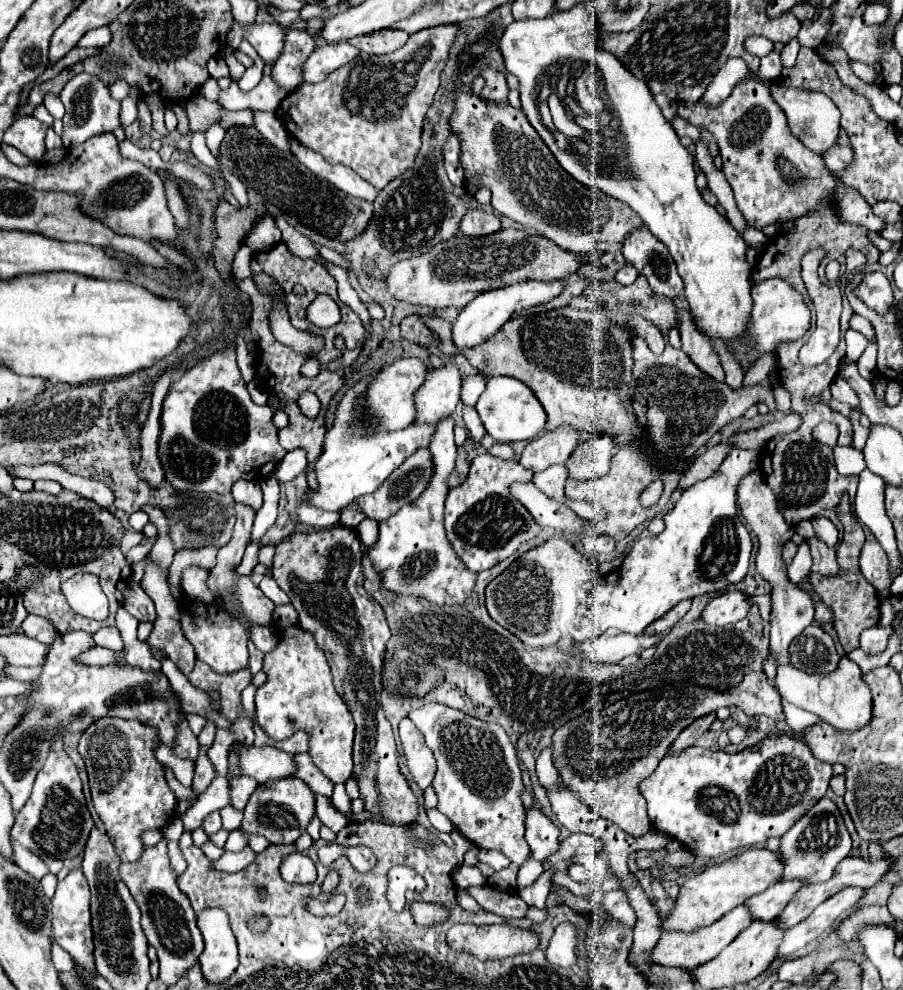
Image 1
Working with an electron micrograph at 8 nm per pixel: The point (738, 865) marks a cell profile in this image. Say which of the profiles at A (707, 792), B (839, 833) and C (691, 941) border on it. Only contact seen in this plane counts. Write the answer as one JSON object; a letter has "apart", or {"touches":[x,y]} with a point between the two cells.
{"A":{"touches":[748,846]},"B":{"touches":[783,863]},"C":{"touches":[704,925]}}

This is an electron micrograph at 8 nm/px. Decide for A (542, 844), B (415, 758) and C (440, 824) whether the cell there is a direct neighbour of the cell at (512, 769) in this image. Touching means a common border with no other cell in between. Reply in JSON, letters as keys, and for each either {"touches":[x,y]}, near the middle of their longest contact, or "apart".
{"A":{"touches":[524,833]},"B":{"touches":[427,746]},"C":{"touches":[446,815]}}

